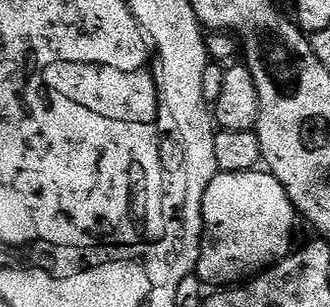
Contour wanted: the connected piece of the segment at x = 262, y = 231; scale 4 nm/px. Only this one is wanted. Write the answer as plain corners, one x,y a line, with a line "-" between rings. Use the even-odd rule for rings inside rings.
265,170
253,172
219,172
212,178
202,199
202,249
199,252
196,275
203,285
222,290
243,282
274,267
290,255
290,235
294,232
296,213
294,203
288,198
284,186
272,173

